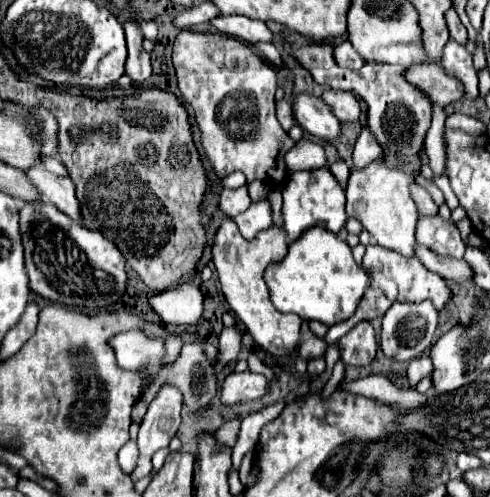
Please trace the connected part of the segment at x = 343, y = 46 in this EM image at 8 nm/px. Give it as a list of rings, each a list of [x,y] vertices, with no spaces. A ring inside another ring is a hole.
[[[346,39],[334,49],[334,59],[340,67],[348,69],[360,69],[366,61],[352,49],[351,43]]]

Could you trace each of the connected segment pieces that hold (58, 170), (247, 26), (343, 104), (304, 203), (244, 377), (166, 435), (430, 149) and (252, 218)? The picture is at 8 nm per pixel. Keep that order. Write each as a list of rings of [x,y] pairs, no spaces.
[[[40,155],[40,165],[42,165],[44,169],[48,169],[48,171],[56,173],[56,175],[68,175],[68,171],[64,171],[64,167],[62,167],[60,159],[56,159],[56,157],[50,157],[50,155]]]
[[[222,15],[212,19],[212,25],[226,35],[244,39],[250,43],[250,39],[260,39],[260,41],[274,41],[272,31],[268,29],[268,25],[264,21],[256,21],[244,15]]]
[[[326,89],[322,95],[324,103],[332,109],[332,113],[344,123],[344,121],[356,121],[360,117],[360,103],[356,97],[348,91],[334,91]]]
[[[328,167],[288,173],[282,185],[282,195],[284,195],[282,219],[284,219],[284,231],[288,243],[296,241],[302,235],[302,231],[306,231],[308,227],[324,227],[332,233],[338,233],[346,223],[344,189],[338,185],[338,181],[334,179]]]
[[[232,371],[220,389],[220,401],[222,405],[238,405],[252,399],[258,399],[266,393],[268,381],[262,374],[244,371],[236,373]]]
[[[166,385],[152,399],[138,431],[140,455],[134,471],[130,473],[132,481],[138,481],[152,471],[152,455],[158,449],[168,447],[170,439],[176,435],[180,427],[180,409],[182,409],[182,397],[176,387]]]
[[[434,107],[432,111],[432,127],[426,133],[426,155],[430,163],[430,169],[434,175],[440,175],[446,165],[446,141],[444,141],[444,121],[446,113],[440,107]]]
[[[260,199],[254,201],[244,213],[240,213],[238,217],[234,217],[240,233],[246,239],[254,239],[260,231],[272,227],[272,209],[270,209],[270,201],[268,199]]]

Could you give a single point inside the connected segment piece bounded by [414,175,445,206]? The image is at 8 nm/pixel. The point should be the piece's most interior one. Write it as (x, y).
(436, 194)

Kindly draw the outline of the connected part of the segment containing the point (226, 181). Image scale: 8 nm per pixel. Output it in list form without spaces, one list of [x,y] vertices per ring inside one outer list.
[[[234,171],[234,173],[230,173],[230,175],[226,175],[224,179],[222,179],[222,187],[224,189],[238,189],[238,187],[242,187],[246,183],[246,177],[244,177],[244,173],[240,173],[240,171]]]

